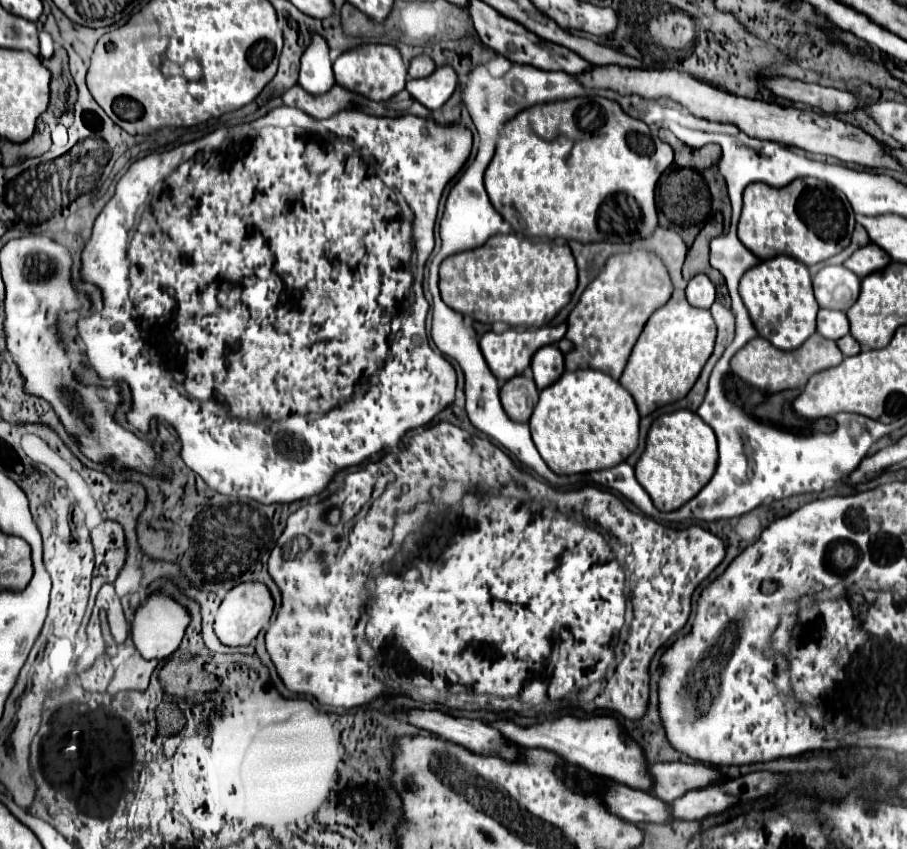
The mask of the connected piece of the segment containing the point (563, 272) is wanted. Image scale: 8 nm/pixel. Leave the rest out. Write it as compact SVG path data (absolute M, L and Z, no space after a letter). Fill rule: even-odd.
M493 235L483 247L447 257L439 269L441 299L461 315L471 315L479 323L503 321L511 327L543 327L549 323L569 301L577 289L577 265L569 245L557 245L553 241L531 241L525 237Z

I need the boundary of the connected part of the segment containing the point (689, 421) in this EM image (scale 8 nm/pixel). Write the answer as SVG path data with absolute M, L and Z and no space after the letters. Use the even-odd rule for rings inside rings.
M679 409L653 421L647 435L647 447L635 465L635 475L659 511L673 511L693 499L707 485L715 473L715 467L717 439L713 429L695 413Z

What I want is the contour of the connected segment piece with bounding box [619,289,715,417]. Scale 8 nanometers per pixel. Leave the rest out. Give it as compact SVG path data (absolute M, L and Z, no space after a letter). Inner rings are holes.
M675 289L671 299L649 317L619 379L619 383L633 395L639 415L647 417L655 409L683 399L713 353L713 345L715 323L711 313L691 307L685 299L685 291Z

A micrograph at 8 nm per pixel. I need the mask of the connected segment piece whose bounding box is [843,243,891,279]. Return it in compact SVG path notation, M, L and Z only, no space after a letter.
M869 243L865 247L859 247L843 265L849 271L853 271L859 279L863 279L863 277L871 275L873 271L881 271L889 263L891 263L891 257L875 243Z

